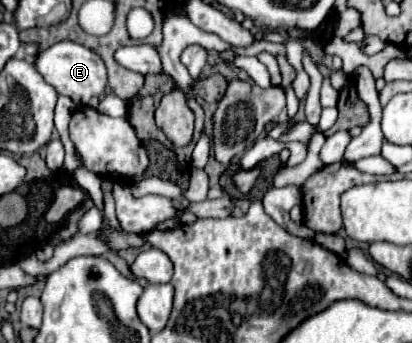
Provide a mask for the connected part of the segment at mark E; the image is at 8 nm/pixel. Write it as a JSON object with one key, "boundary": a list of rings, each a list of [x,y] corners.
{"boundary":[[[57,42],[45,50],[41,50],[35,58],[35,68],[39,74],[63,96],[69,96],[77,106],[89,104],[93,96],[105,92],[107,86],[107,70],[103,60],[89,48],[73,42]]]}

